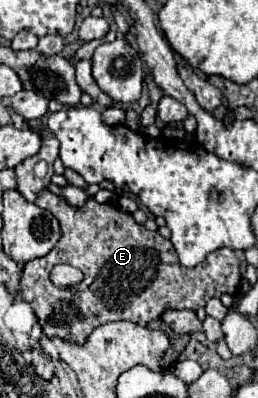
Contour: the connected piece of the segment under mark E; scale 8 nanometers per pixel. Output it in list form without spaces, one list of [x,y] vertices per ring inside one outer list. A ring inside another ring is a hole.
[[[43,190],[35,204],[49,210],[61,224],[61,238],[55,248],[47,256],[27,262],[21,276],[21,294],[49,338],[59,336],[83,344],[89,332],[105,322],[131,320],[145,326],[167,308],[197,310],[211,298],[235,294],[241,284],[239,262],[231,248],[219,248],[211,252],[203,264],[185,268],[179,264],[171,240],[147,230],[143,224],[137,224],[131,214],[111,204],[99,204],[91,198],[83,210],[75,210],[51,190]],[[57,264],[79,268],[85,280],[67,290],[55,288],[49,280],[49,272]]]

